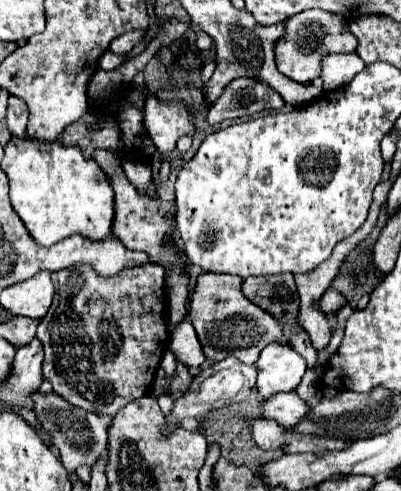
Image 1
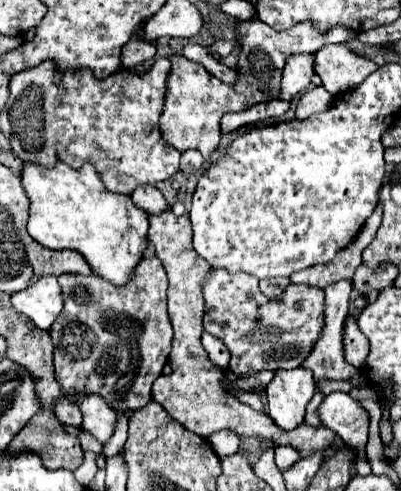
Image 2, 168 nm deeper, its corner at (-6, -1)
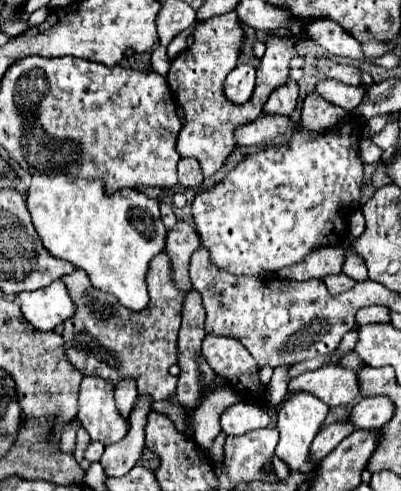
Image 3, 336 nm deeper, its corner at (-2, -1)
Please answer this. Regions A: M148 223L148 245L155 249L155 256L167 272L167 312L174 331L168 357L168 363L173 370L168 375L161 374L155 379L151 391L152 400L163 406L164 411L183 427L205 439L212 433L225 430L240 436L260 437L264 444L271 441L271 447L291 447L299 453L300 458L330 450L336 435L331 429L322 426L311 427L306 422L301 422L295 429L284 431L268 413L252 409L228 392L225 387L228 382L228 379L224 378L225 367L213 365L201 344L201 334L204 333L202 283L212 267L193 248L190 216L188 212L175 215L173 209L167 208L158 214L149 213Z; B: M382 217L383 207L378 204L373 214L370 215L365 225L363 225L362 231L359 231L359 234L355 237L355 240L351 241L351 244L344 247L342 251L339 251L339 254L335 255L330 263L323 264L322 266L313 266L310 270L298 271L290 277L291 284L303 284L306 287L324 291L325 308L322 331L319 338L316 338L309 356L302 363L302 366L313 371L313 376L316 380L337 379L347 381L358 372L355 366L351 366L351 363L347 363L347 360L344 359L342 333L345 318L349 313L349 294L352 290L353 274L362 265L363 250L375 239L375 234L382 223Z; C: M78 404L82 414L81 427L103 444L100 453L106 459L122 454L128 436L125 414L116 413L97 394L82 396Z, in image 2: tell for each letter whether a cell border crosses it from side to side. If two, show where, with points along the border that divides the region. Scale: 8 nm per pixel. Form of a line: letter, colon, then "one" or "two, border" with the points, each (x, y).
A: one
B: two, border (351, 280), (339, 280), (323, 290)
C: two, border (118, 413), (112, 435), (104, 444)

